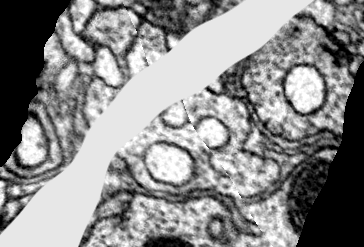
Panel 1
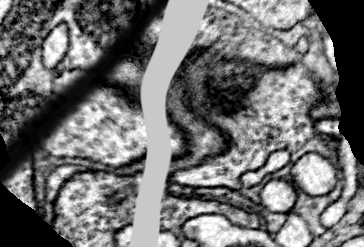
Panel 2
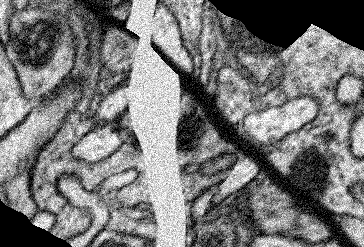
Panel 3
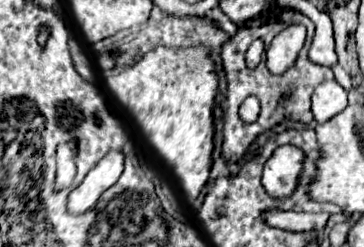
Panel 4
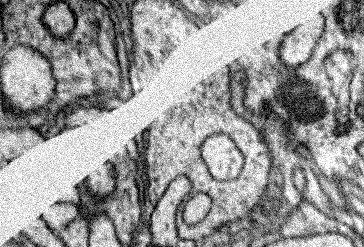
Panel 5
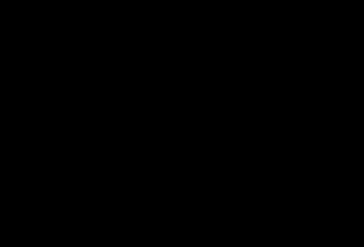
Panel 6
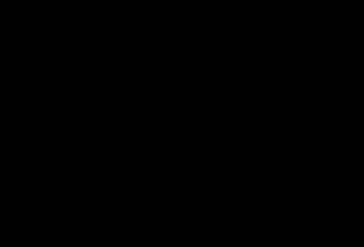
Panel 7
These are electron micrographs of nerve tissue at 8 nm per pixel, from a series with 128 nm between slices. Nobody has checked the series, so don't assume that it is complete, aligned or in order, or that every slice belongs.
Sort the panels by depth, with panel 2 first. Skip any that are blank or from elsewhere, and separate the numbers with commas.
2, 4, 5, 1, 3

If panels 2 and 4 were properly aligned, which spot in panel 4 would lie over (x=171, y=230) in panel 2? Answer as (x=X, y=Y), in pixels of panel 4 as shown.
(x=263, y=196)

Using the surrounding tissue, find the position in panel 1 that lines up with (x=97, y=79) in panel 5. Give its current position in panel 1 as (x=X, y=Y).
(x=259, y=86)

